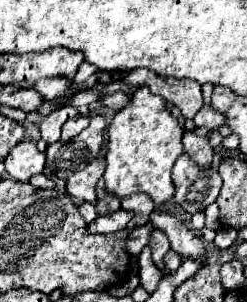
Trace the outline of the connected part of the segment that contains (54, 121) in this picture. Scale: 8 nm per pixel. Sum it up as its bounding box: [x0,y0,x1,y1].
[41,106,78,144]

